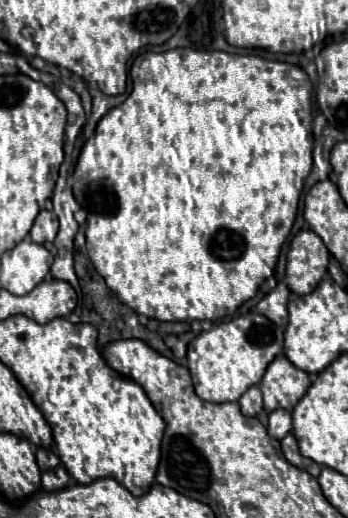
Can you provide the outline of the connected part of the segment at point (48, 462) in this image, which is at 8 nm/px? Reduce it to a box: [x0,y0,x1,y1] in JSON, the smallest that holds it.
[37,447,61,471]

